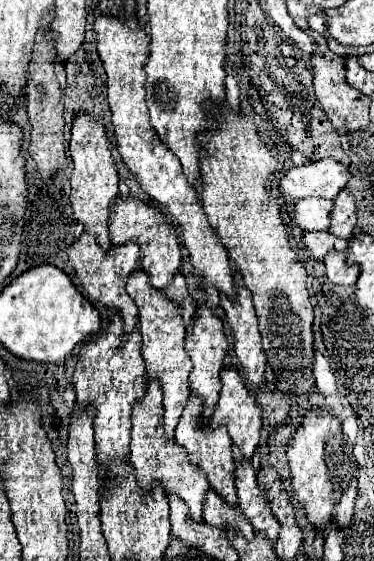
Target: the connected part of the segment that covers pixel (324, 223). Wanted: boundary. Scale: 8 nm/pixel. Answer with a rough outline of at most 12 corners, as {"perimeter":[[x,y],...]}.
{"perimeter":[[304,198],[294,220],[306,232],[328,230],[332,200]]}

